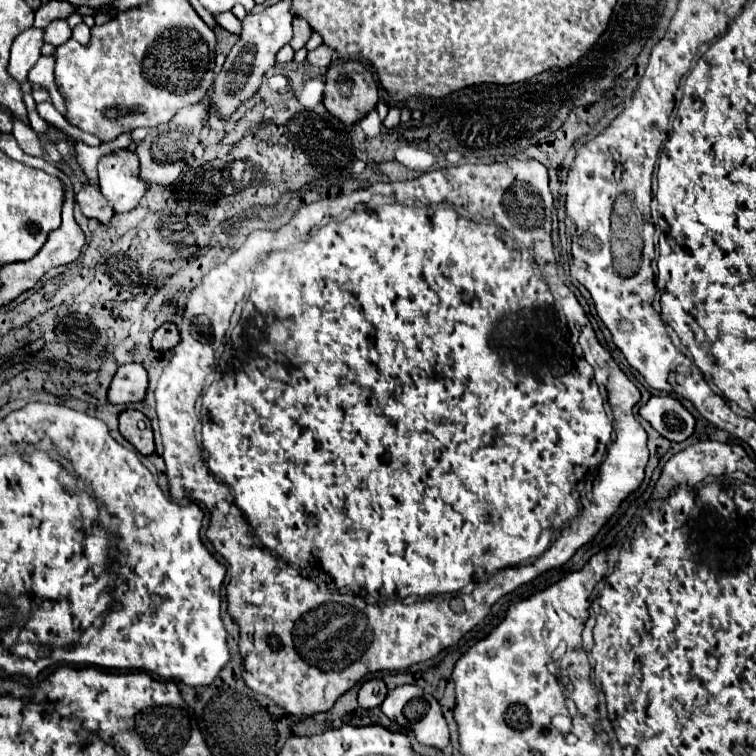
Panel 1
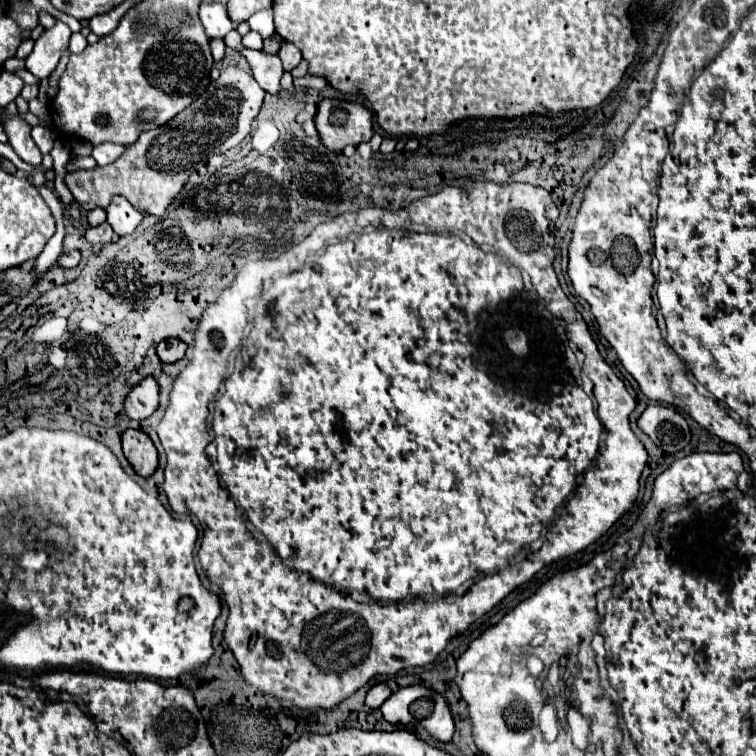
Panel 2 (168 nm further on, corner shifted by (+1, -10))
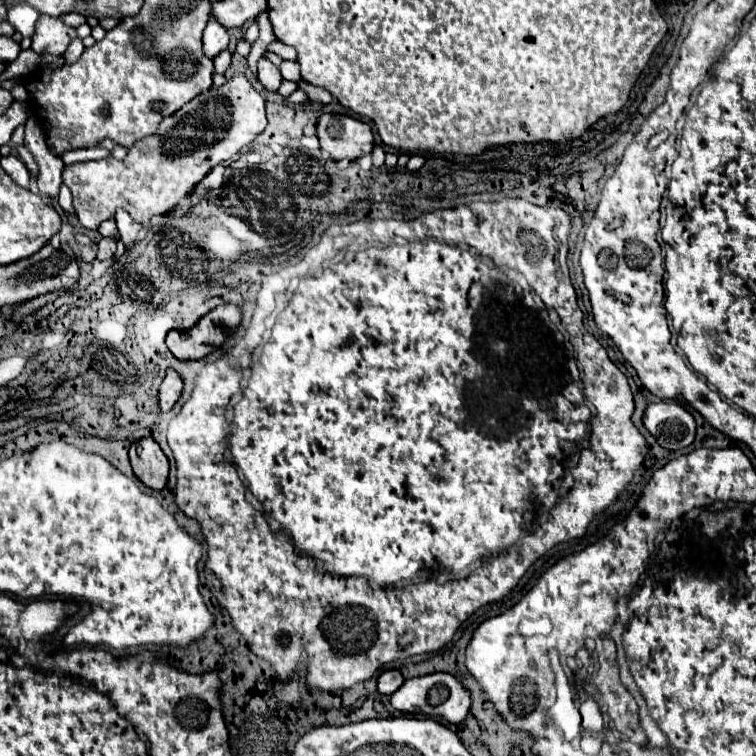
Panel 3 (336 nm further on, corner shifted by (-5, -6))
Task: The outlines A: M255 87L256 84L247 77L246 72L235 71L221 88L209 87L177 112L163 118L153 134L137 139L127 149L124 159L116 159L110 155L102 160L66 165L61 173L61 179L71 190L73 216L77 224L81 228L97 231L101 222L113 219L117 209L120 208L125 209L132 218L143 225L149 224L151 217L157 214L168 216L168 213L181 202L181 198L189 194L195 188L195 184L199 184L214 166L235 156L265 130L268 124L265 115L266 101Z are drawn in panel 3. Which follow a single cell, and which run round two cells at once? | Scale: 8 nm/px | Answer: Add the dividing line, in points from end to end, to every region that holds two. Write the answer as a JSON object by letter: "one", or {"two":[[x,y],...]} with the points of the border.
{"A":"one"}

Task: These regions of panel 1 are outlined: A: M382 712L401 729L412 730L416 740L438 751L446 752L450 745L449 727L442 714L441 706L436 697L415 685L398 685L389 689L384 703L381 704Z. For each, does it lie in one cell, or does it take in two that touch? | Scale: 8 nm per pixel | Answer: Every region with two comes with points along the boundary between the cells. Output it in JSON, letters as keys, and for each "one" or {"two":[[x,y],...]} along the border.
{"A":"one"}

